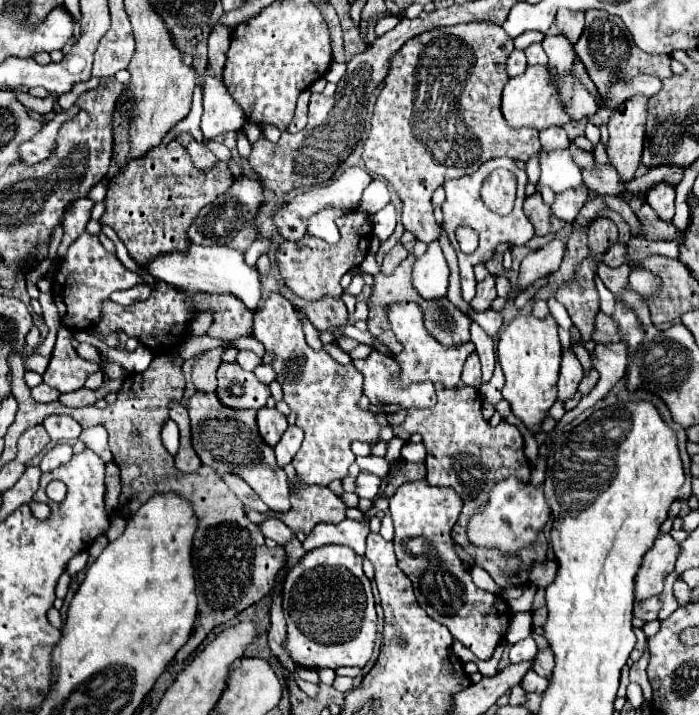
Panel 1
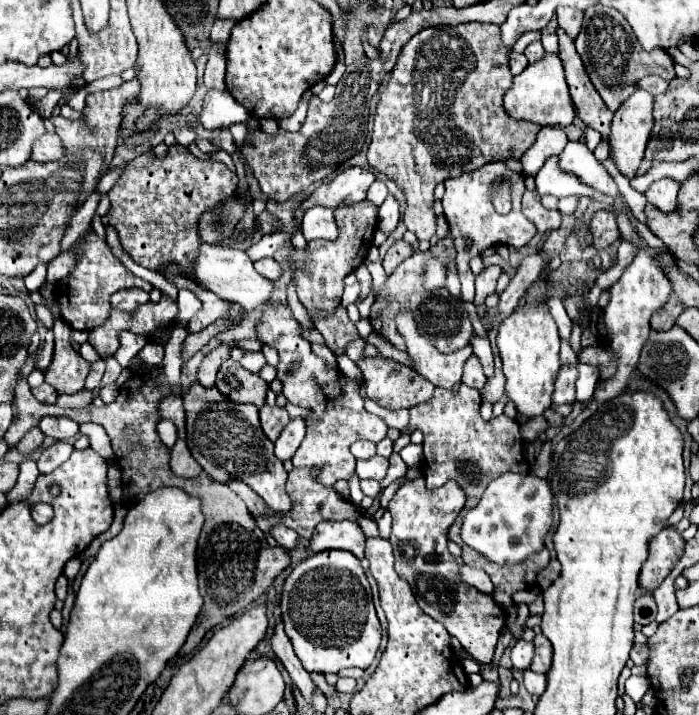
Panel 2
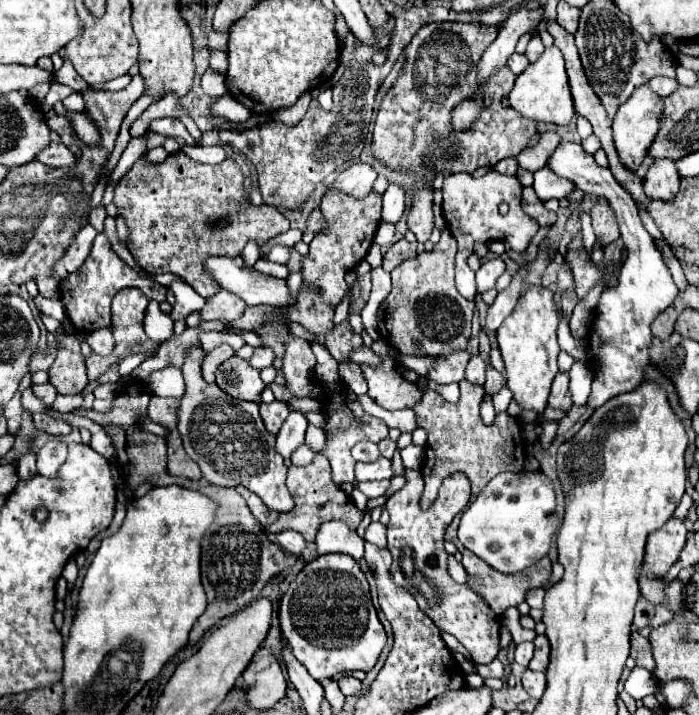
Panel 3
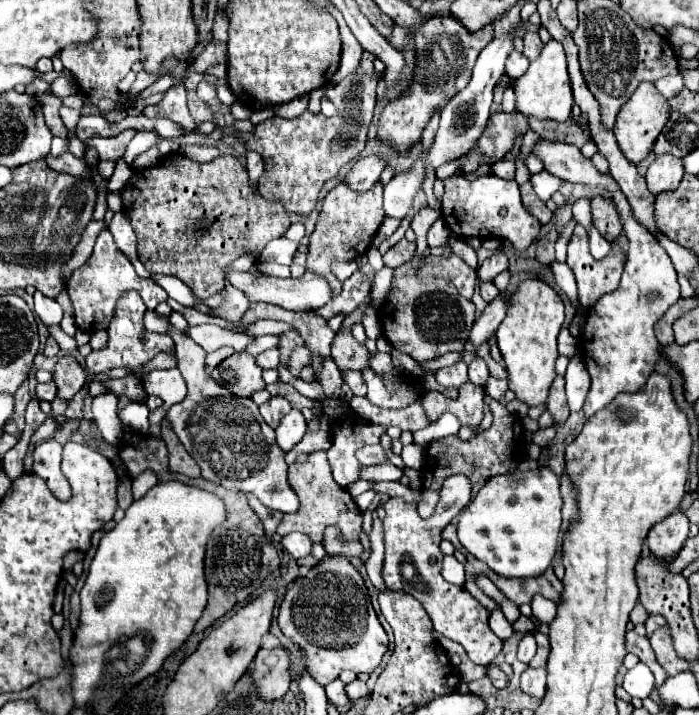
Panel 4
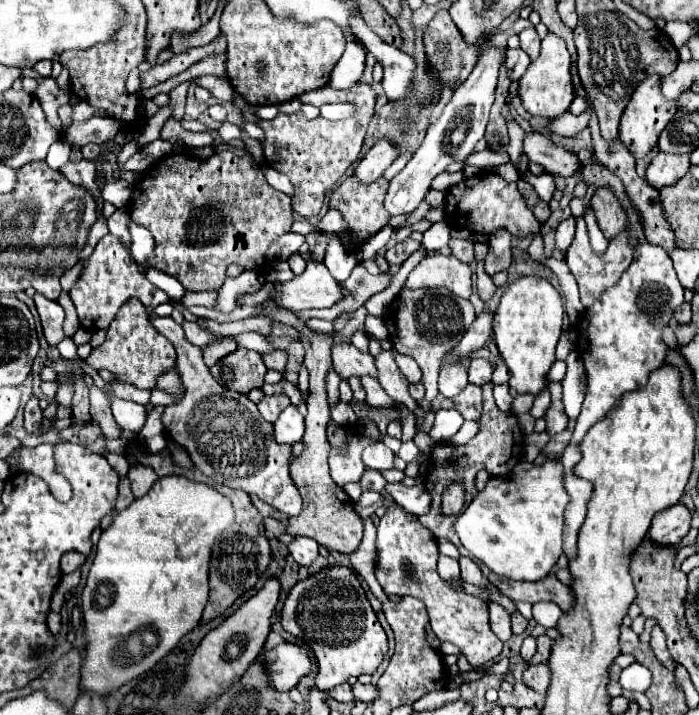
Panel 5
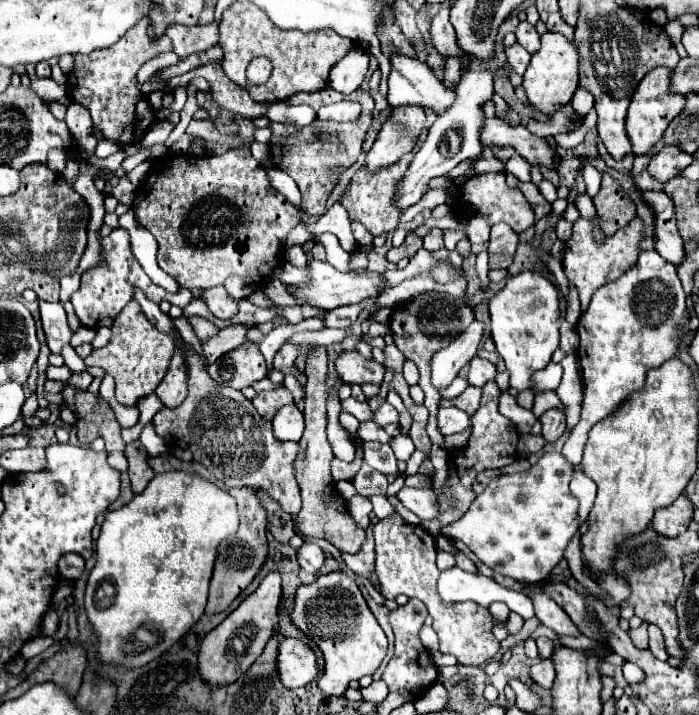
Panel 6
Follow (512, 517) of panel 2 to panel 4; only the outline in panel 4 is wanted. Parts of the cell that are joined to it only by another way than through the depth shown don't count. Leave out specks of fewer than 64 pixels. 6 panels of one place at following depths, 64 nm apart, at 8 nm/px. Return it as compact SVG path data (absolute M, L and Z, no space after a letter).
M550 468L508 472L494 476L460 512L458 540L478 560L506 578L542 574L560 548L562 496L558 478Z

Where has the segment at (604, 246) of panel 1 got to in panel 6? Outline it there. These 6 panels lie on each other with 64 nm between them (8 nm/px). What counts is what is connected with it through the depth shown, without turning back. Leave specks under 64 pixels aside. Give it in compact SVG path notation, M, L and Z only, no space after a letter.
M608 174L602 178L600 192L592 198L592 202L600 218L600 228L606 236L612 236L636 216L636 206L622 192L618 182Z

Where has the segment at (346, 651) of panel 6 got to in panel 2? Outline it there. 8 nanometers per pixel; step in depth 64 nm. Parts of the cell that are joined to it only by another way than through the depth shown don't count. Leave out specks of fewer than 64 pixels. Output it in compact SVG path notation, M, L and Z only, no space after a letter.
M324 550L308 556L300 564L294 566L292 574L286 578L284 592L282 592L282 622L286 628L286 634L294 646L294 652L298 660L304 664L308 672L338 672L340 668L368 668L374 660L374 654L380 646L380 622L374 610L370 584L366 580L366 574L360 566L360 560L346 550Z

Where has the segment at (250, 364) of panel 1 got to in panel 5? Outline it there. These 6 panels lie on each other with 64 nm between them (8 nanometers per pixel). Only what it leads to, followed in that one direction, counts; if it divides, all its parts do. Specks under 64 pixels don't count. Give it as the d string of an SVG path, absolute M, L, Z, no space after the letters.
M274 350L270 354L262 354L262 360L264 360L266 368L270 368L270 370L278 370L278 372L286 370L286 352L284 350Z

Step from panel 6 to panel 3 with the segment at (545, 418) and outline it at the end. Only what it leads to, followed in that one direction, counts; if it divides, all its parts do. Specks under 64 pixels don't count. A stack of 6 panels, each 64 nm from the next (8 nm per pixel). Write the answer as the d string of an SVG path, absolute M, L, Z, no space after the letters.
M568 372L556 374L554 384L552 384L552 392L550 392L550 400L548 400L548 404L552 408L560 408L560 410L566 410L566 412L572 408L572 396L568 392L568 382L570 382Z

